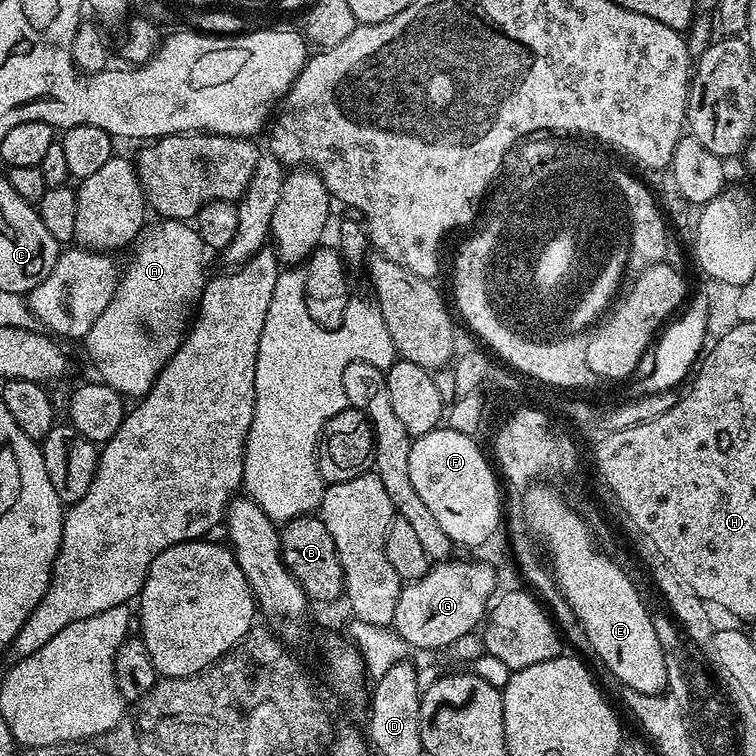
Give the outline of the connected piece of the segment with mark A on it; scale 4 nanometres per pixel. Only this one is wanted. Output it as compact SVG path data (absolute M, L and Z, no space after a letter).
M161 219L160 224L149 223L142 235L135 241L134 254L116 283L116 290L110 304L94 322L84 339L84 346L91 364L98 372L97 376L120 395L131 398L143 398L156 381L156 375L164 369L164 364L176 351L186 332L184 311L188 303L195 301L204 290L204 255L206 249L202 238L191 223L182 220Z

